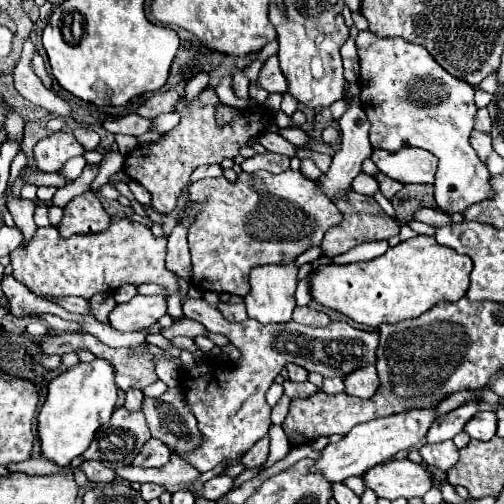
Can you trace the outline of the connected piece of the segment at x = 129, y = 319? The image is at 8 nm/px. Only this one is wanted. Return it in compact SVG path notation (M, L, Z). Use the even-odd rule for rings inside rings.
M135 295L129 303L115 305L115 309L109 313L109 325L115 331L139 331L153 325L165 313L167 303L163 295Z

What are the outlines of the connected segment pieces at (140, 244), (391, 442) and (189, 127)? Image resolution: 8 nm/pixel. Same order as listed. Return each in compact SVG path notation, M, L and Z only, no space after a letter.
M113 219L107 231L95 235L75 235L69 239L61 239L55 227L41 227L25 249L17 247L9 257L13 265L13 277L25 287L29 287L33 293L43 297L77 295L83 299L91 299L95 293L115 293L125 283L154 283L164 287L166 295L170 296L179 291L179 284L178 276L165 267L165 245L167 239L155 239L149 227L131 219Z
M435 407L431 409L411 409L407 413L395 413L393 417L381 417L369 423L353 427L339 443L329 443L321 451L321 459L315 463L313 471L321 471L327 481L345 481L351 475L363 475L367 469L395 457L399 451L407 451L417 445L429 431L431 423L437 419Z
M205 87L193 101L181 97L179 105L175 105L175 113L181 115L179 125L171 129L157 143L137 145L125 157L125 171L129 173L131 179L141 183L153 195L151 207L157 209L159 213L171 213L175 209L179 195L189 185L189 175L199 165L221 163L223 159L235 159L235 155L239 155L239 149L245 147L247 143L245 135L253 135L253 137L263 135L267 131L267 125L275 117L269 107L257 105L237 115L231 123L217 125L217 115L215 115L217 105L221 105L221 101L213 87Z

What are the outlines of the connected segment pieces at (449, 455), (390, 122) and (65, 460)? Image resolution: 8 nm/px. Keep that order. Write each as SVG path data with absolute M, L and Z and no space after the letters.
M443 441L435 445L423 445L421 447L423 461L431 467L437 467L441 471L449 471L459 461L459 449L453 441Z
M359 31L357 49L359 49L359 65L361 65L361 75L359 75L361 103L371 123L371 145L391 153L407 145L433 153L439 161L433 184L434 198L437 207L449 215L463 213L467 207L479 201L489 201L493 197L493 189L489 183L491 173L485 167L485 163L481 163L479 157L475 157L475 151L469 145L469 135L473 131L473 121L477 113L471 85L449 75L439 63L433 61L427 49L403 39L381 39L375 37L371 31Z
M95 359L91 363L79 363L73 369L61 373L47 385L47 399L37 417L37 435L41 457L63 467L85 453L95 437L95 431L111 419L117 403L117 385L113 367Z

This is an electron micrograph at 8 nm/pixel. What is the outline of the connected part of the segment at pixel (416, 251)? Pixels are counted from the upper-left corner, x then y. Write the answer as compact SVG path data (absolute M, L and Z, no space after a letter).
M417 235L367 263L319 265L309 279L309 293L319 305L377 329L383 323L415 319L439 301L459 301L469 289L471 269L473 261L467 255L459 255L453 249L439 245L433 237Z

